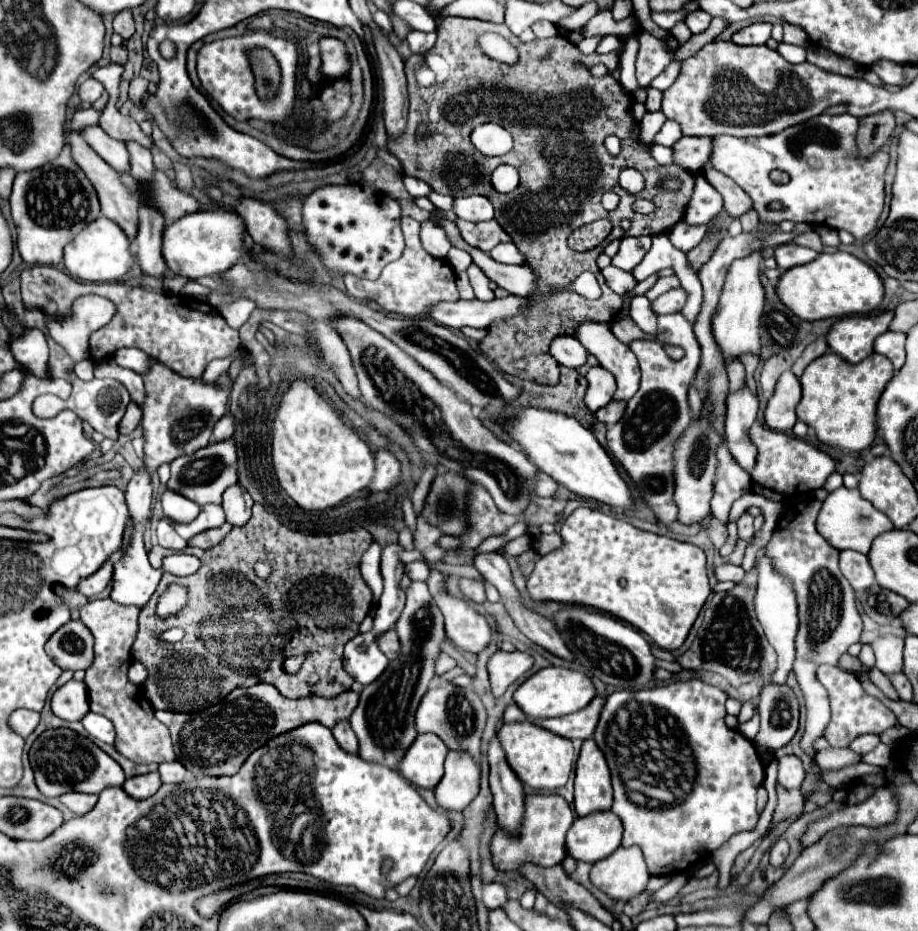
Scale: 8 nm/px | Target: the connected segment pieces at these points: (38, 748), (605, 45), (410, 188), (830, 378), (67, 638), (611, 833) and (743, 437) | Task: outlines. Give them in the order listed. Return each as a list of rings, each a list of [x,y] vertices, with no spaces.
[[[69,728],[43,732],[29,750],[29,762],[35,772],[35,784],[39,792],[49,798],[61,796],[67,792],[99,794],[109,786],[121,786],[125,782],[123,768],[111,756],[99,750],[89,738]]]
[[[607,35],[605,38],[603,38],[603,42],[599,44],[597,52],[601,52],[601,54],[607,54],[618,49],[622,49],[621,52],[623,52],[625,50],[625,45],[625,40],[621,41],[621,38],[619,38],[619,36]]]
[[[405,176],[405,178],[403,178],[403,182],[405,182],[407,192],[409,192],[413,198],[417,198],[417,196],[429,196],[429,194],[431,194],[431,186],[429,186],[427,182],[419,180],[419,178]]]
[[[827,352],[813,360],[801,376],[803,398],[797,406],[797,418],[815,430],[821,444],[843,452],[861,452],[875,440],[877,402],[891,378],[893,364],[881,354],[871,354],[859,364],[849,364],[841,356]]]
[[[71,620],[47,640],[45,650],[61,670],[87,670],[93,662],[93,636],[81,620]]]
[[[595,812],[577,818],[567,834],[567,852],[581,862],[599,862],[621,844],[623,826],[613,812]]]
[[[747,384],[727,396],[725,432],[727,432],[729,450],[747,472],[751,472],[757,456],[757,450],[749,440],[749,428],[757,418],[757,410],[759,410],[757,396],[751,392]]]

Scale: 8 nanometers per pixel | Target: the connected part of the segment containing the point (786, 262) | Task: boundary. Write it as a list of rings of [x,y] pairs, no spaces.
[[[793,242],[775,248],[775,260],[777,260],[777,266],[781,270],[789,270],[793,266],[807,264],[807,262],[811,262],[815,258],[817,258],[817,252],[815,250],[805,248],[805,246],[799,246],[799,244],[793,244]]]

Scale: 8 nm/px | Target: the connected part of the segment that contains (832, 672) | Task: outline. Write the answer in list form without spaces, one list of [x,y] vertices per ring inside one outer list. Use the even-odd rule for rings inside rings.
[[[821,666],[817,670],[817,680],[829,692],[831,722],[829,722],[827,732],[825,732],[825,740],[833,748],[845,748],[861,734],[869,734],[869,732],[881,734],[887,728],[893,728],[897,724],[895,714],[887,706],[883,706],[877,698],[866,694],[861,683],[857,680],[857,676],[853,676],[851,672],[845,672],[839,666]],[[851,686],[855,686],[855,688],[851,688]]]

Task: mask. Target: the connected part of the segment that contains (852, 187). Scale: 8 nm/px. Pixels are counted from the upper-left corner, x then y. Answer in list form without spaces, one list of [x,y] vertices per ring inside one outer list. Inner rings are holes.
[[[839,114],[839,116],[815,116],[807,120],[805,124],[791,126],[775,136],[763,136],[763,138],[731,138],[731,136],[717,136],[713,142],[713,156],[711,164],[715,170],[727,174],[733,178],[753,200],[755,212],[759,214],[761,222],[807,222],[807,224],[821,224],[831,226],[835,230],[847,230],[857,240],[869,236],[873,228],[877,226],[877,220],[883,212],[883,174],[887,168],[889,154],[887,152],[875,152],[869,158],[859,158],[857,148],[857,118],[851,114]],[[771,170],[783,170],[791,176],[791,186],[779,186],[769,178]],[[773,200],[781,200],[783,210],[771,212],[767,206]]]

